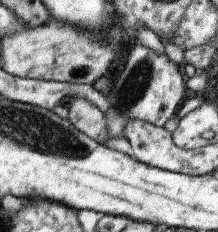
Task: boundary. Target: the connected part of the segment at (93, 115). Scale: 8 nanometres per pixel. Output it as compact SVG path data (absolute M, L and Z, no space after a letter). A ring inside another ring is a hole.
M73 96L73 98L69 106L68 118L71 126L102 145L110 138L107 134L105 113L83 96Z

